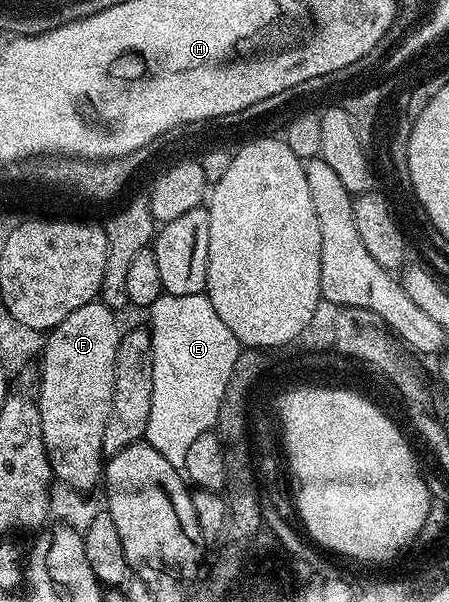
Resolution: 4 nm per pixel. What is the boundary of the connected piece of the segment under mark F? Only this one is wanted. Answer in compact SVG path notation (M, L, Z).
M102 302L78 306L74 314L67 316L58 327L47 333L42 355L38 364L40 370L40 421L42 438L48 461L57 481L69 489L91 493L91 488L101 483L102 469L106 457L102 450L102 434L106 434L108 418L112 415L112 395L116 387L116 359L122 335L122 327L116 321L117 313Z

